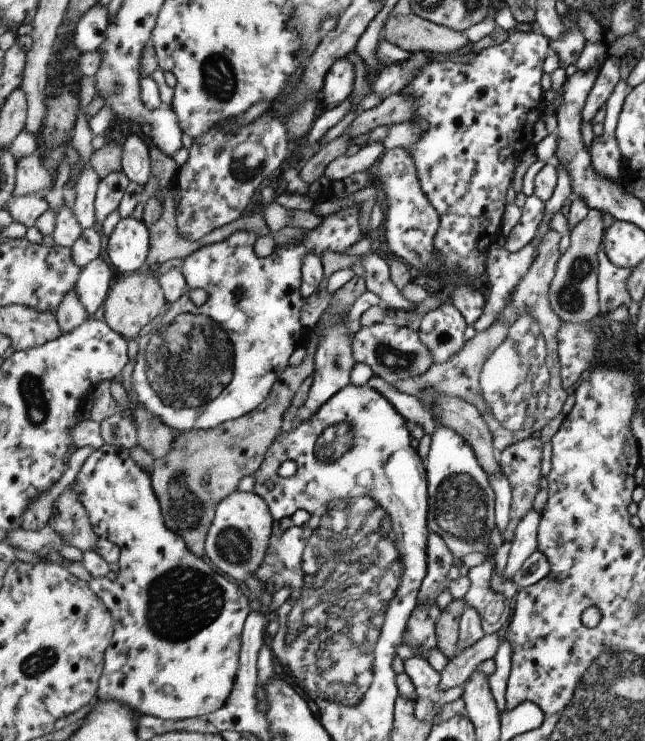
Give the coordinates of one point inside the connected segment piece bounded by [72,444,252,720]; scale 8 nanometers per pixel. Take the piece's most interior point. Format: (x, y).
(175, 654)

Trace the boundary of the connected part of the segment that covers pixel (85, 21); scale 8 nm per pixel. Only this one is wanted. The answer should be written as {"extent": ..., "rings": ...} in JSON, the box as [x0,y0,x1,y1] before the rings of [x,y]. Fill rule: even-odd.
{"extent":[74,3,109,54],"rings":[[[99,3],[80,18],[75,28],[74,43],[82,54],[98,50],[104,43],[109,25],[109,8]]]}

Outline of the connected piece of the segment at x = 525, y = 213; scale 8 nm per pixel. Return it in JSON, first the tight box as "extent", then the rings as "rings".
{"extent":[505,195,546,253],"rings":[[[537,195],[527,197],[522,206],[522,216],[506,238],[505,248],[516,253],[528,247],[536,239],[546,215],[546,202]]]}

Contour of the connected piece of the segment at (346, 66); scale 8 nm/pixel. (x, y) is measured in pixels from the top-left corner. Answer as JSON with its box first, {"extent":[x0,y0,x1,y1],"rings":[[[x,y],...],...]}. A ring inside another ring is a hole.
{"extent":[322,57,357,104],"rings":[[[343,57],[334,62],[327,73],[322,90],[323,102],[327,104],[344,103],[352,96],[357,78],[357,69],[349,57]]]}

